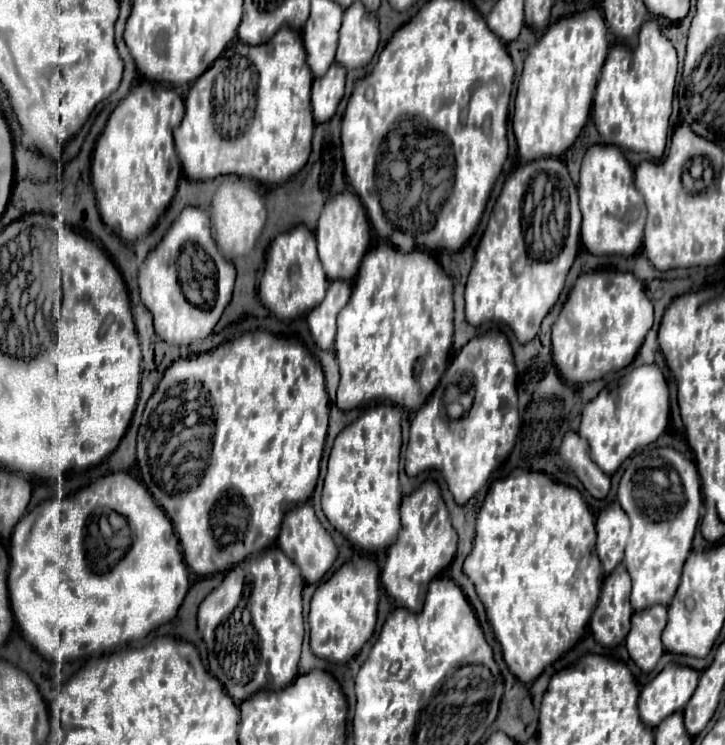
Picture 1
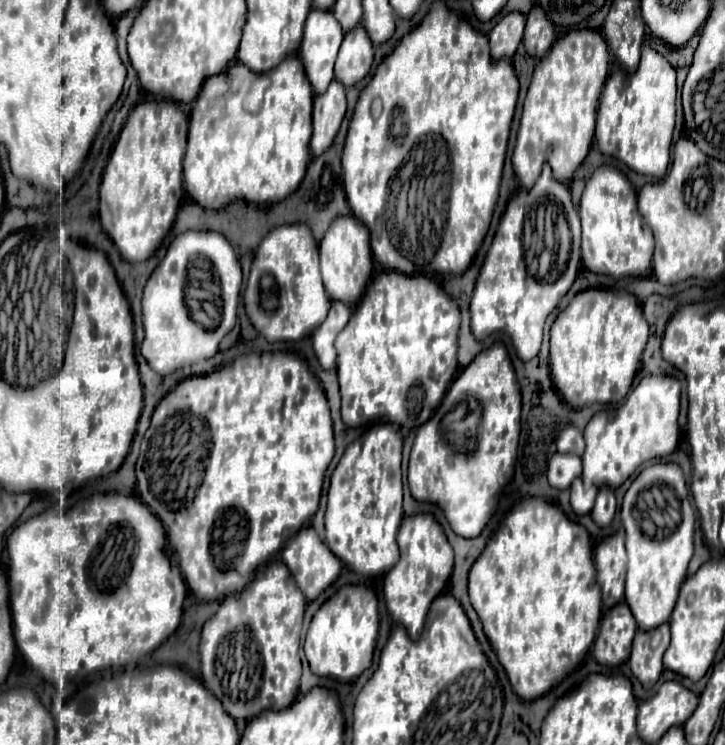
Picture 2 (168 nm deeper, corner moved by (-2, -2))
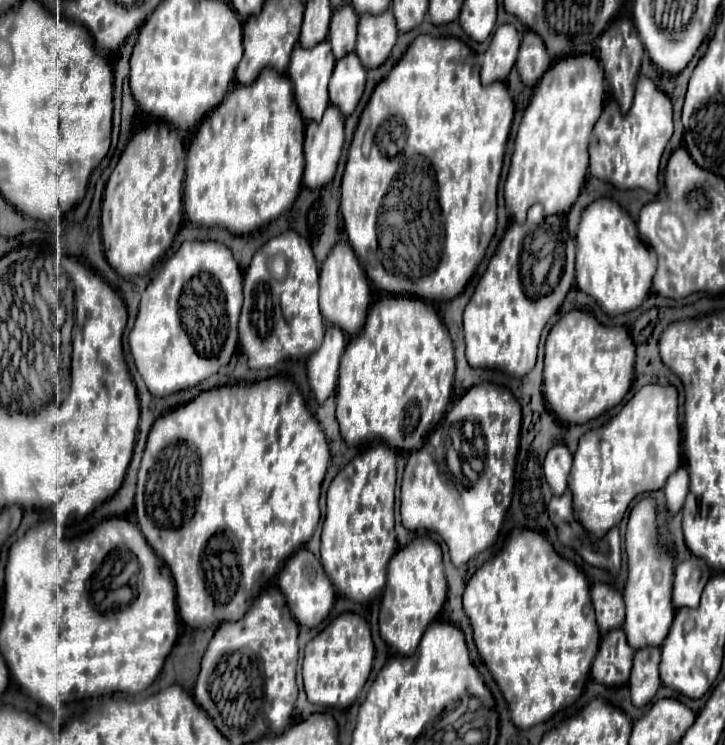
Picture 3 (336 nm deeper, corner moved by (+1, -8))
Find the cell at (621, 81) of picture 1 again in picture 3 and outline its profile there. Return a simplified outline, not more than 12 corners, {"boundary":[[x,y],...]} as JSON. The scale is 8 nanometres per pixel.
{"boundary":[[650,76],[606,102],[590,174],[658,192],[672,100]]}

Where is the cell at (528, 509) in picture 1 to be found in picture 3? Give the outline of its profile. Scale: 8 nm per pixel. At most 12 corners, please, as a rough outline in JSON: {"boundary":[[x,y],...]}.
{"boundary":[[514,528],[464,592],[512,722],[582,694],[586,574]]}

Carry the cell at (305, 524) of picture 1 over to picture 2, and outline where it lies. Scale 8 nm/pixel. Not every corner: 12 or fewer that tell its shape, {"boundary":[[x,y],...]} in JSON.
{"boundary":[[313,528],[281,558],[307,602],[341,572]]}

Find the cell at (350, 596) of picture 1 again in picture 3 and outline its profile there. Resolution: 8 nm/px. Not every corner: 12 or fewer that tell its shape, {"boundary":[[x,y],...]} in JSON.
{"boundary":[[336,616],[304,648],[312,704],[348,708],[372,670],[368,622]]}

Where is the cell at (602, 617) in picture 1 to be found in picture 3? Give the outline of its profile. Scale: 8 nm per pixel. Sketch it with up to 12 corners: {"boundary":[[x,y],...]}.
{"boundary":[[622,628],[606,632],[592,678],[626,684],[634,650]]}

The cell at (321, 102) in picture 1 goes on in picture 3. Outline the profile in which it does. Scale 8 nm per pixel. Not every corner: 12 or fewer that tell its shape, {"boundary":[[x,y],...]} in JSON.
{"boundary":[[330,104],[306,126],[304,186],[326,186],[344,144],[344,116]]}

